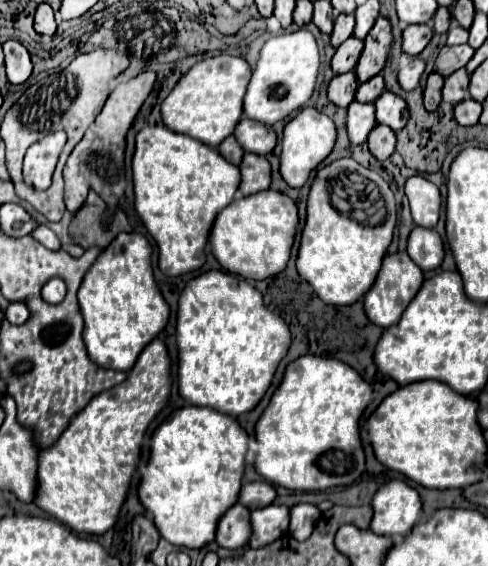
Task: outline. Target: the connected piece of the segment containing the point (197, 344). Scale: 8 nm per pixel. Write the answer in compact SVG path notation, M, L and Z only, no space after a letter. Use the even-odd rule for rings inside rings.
M208 271L188 281L180 295L176 341L180 395L192 405L238 417L252 411L266 395L292 337L286 321L266 309L262 293L246 279Z

